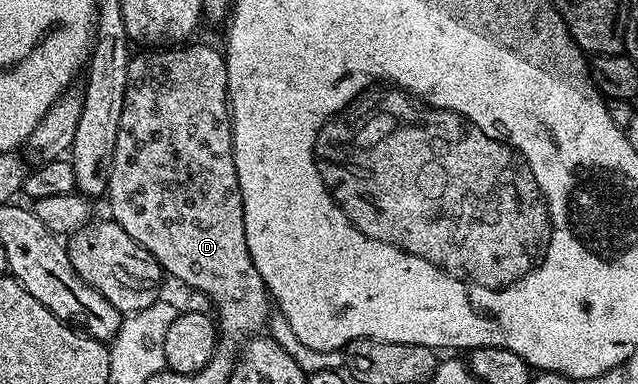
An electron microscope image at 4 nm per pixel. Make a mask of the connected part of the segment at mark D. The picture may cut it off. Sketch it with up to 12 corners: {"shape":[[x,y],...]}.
{"shape":[[134,53],[110,215],[266,329],[225,56]]}

